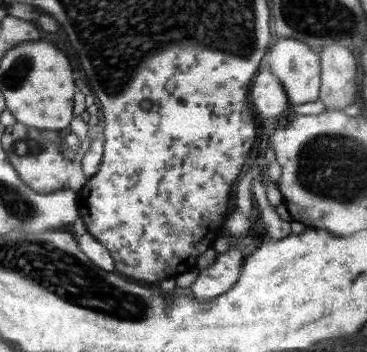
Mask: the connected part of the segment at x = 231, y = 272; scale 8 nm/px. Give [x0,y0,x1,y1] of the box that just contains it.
[190,245,245,300]

